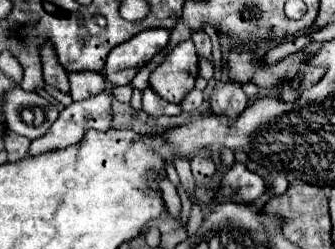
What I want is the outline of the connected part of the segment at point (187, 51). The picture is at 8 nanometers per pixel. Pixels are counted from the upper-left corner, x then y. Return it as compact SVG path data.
M191 41L175 47L163 63L151 71L151 89L169 103L179 103L195 85L197 79L197 53Z

